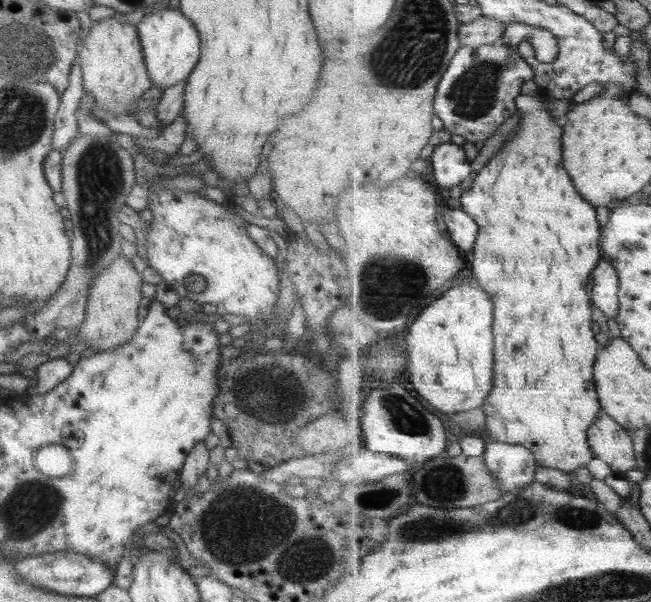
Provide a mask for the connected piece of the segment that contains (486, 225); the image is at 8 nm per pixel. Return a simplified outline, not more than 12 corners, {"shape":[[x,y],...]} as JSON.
{"shape":[[546,94],[461,208],[496,304],[490,440],[596,458],[598,208]]}

